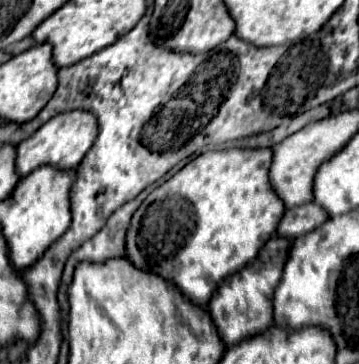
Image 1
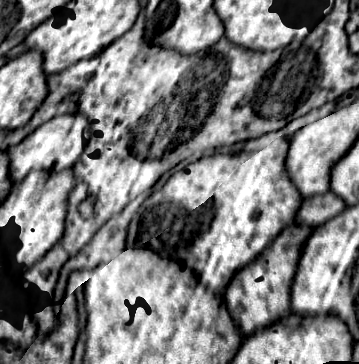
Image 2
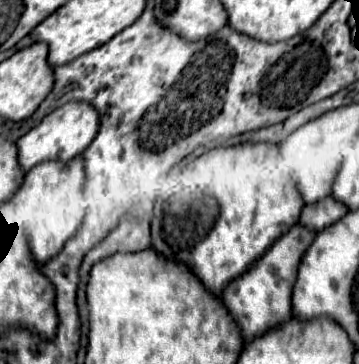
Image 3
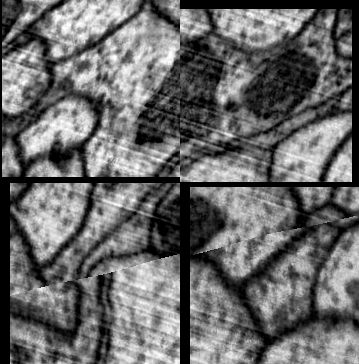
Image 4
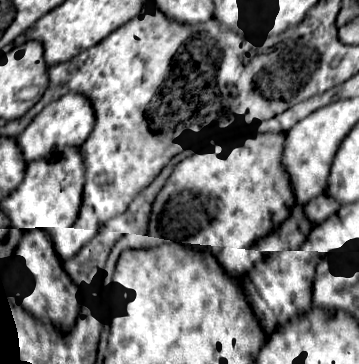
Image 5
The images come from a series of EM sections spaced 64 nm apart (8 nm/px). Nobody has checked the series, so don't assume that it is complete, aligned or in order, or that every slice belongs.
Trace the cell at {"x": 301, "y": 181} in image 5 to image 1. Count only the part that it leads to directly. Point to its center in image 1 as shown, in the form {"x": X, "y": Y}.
{"x": 296, "y": 162}

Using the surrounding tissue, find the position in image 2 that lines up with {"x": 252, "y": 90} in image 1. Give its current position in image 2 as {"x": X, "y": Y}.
{"x": 241, "y": 98}

